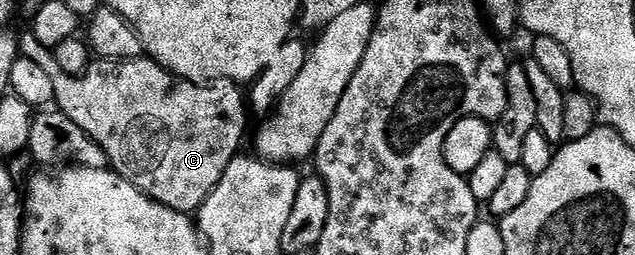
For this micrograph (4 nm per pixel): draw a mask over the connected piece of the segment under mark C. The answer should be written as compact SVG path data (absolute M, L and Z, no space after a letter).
M146 56L134 58L128 62L95 60L87 67L85 73L78 76L65 72L61 68L61 64L57 64L57 60L47 62L47 66L43 66L43 70L49 75L49 80L53 80L54 105L59 113L69 116L69 120L73 120L73 124L77 124L77 128L84 130L103 149L110 169L120 174L125 180L129 180L129 184L133 184L133 188L137 188L145 196L157 200L165 208L173 208L182 214L194 215L205 199L213 192L213 188L217 188L221 176L225 176L225 168L229 168L229 164L240 153L239 145L242 144L243 133L247 130L249 106L245 101L244 91L242 94L239 91L242 89L234 82L213 82L210 84L187 82L184 78L175 77L164 66L160 66L158 62L153 62Z

